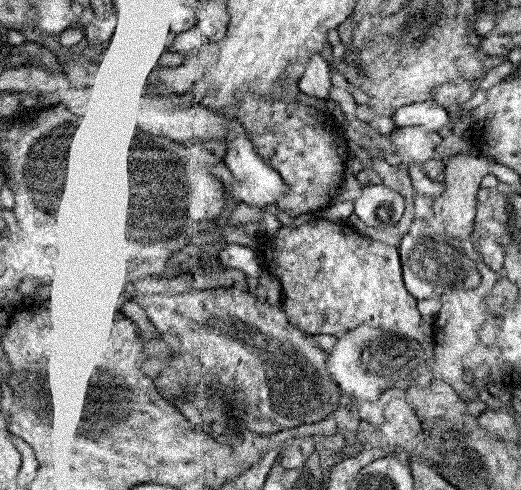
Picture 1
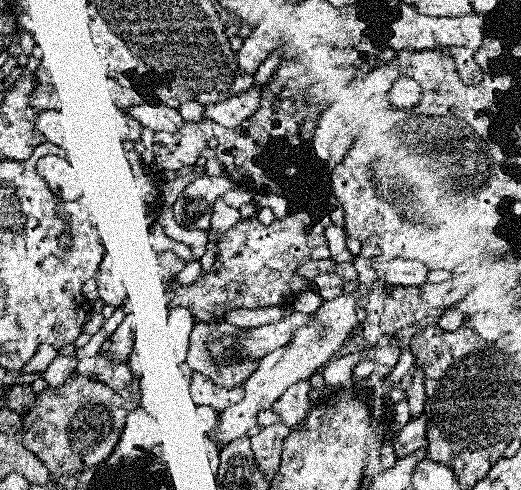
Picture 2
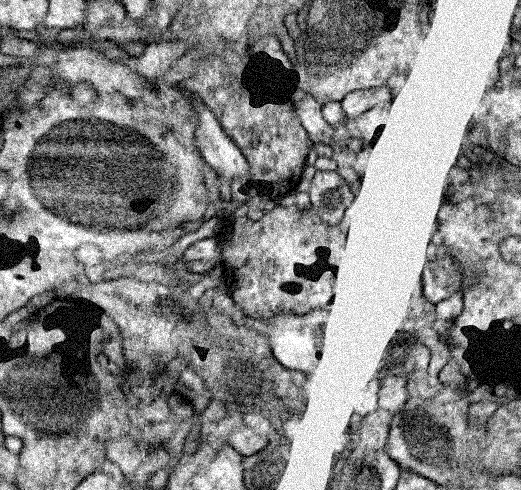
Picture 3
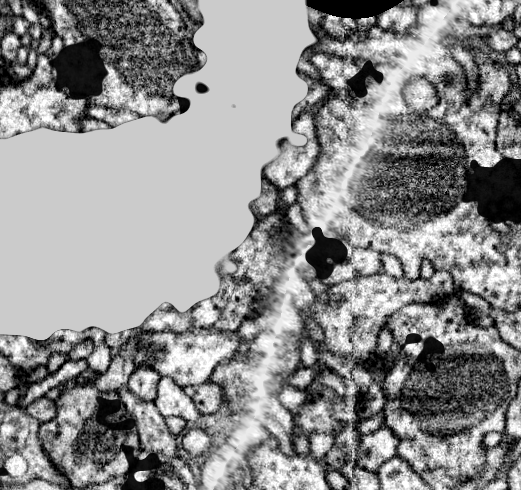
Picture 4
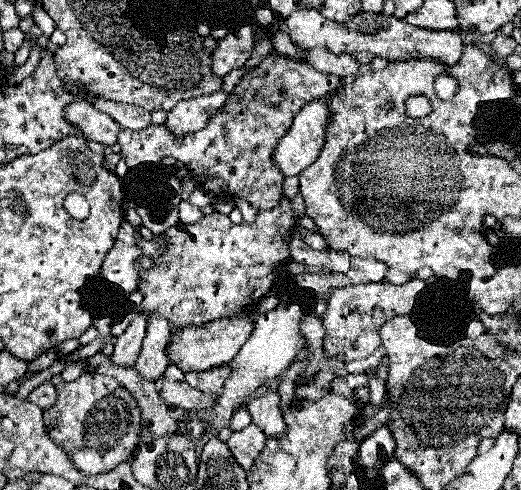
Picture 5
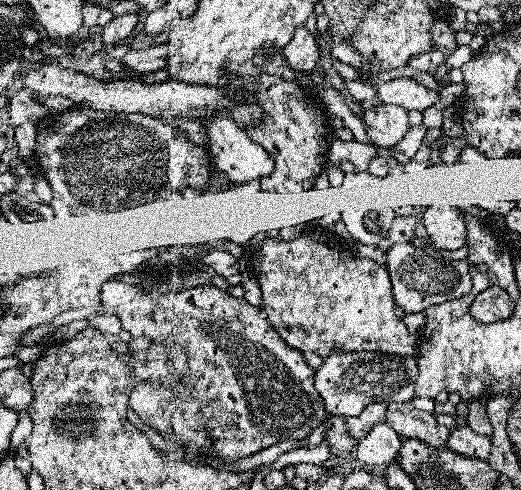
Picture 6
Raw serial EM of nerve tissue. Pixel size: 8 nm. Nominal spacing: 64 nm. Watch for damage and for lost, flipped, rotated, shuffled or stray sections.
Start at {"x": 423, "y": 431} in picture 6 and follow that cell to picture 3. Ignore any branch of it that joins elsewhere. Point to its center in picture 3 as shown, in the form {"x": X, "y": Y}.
{"x": 419, "y": 386}

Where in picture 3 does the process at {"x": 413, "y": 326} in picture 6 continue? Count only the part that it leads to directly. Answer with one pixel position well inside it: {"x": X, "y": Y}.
{"x": 450, "y": 308}

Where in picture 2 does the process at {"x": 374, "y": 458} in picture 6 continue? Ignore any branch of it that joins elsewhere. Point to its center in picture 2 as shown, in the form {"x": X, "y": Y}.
{"x": 175, "y": 337}

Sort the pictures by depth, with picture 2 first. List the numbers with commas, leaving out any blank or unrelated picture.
2, 5, 4, 3, 1, 6

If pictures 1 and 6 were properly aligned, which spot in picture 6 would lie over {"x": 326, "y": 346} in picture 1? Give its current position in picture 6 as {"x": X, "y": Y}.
{"x": 309, "y": 362}

